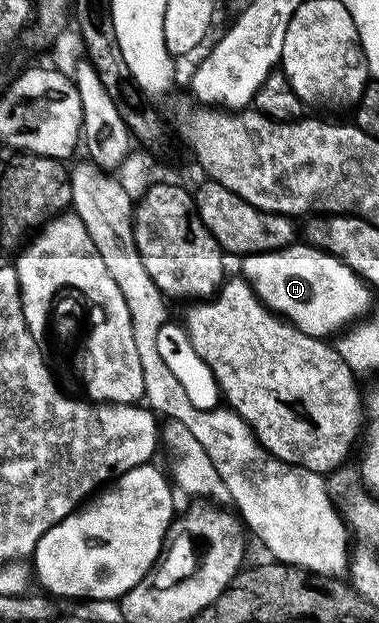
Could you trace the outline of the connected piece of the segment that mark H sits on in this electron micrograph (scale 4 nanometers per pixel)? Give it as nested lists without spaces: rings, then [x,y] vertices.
[[[291,245],[283,251],[248,255],[241,260],[241,274],[255,287],[258,297],[277,316],[293,323],[303,333],[326,337],[349,315],[362,307],[359,278],[341,259],[316,246]]]

